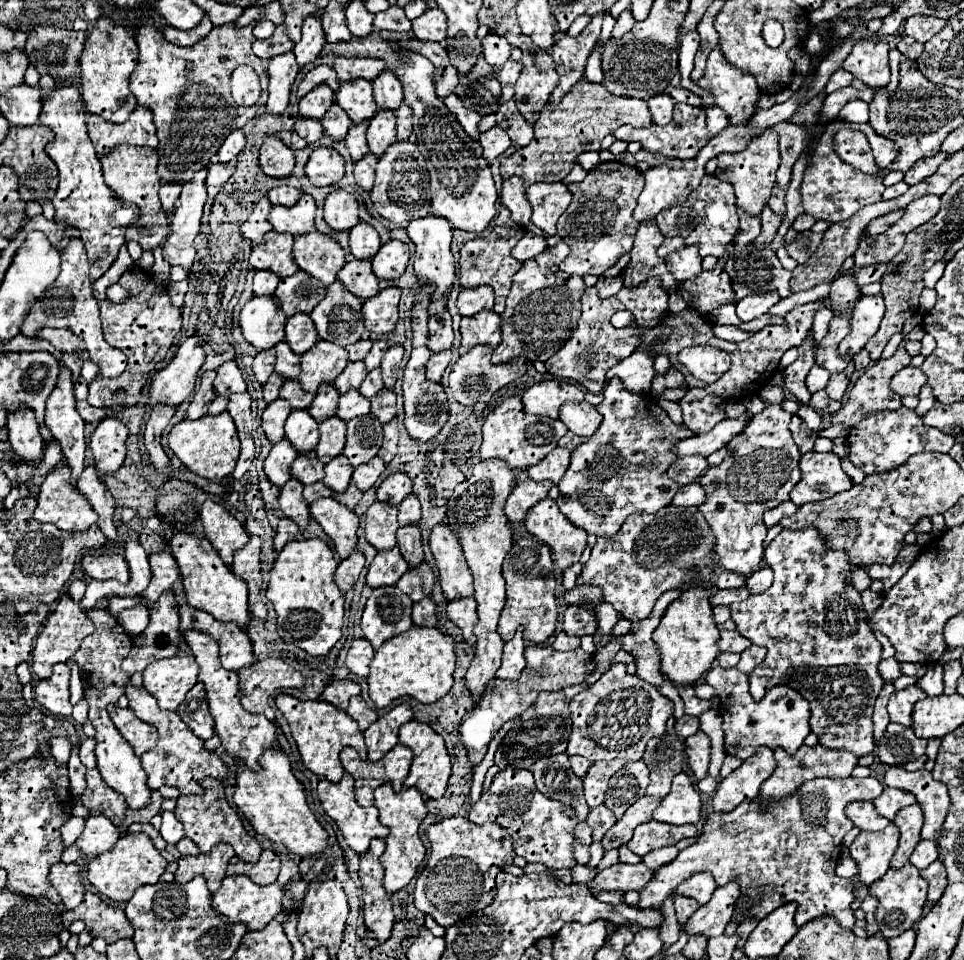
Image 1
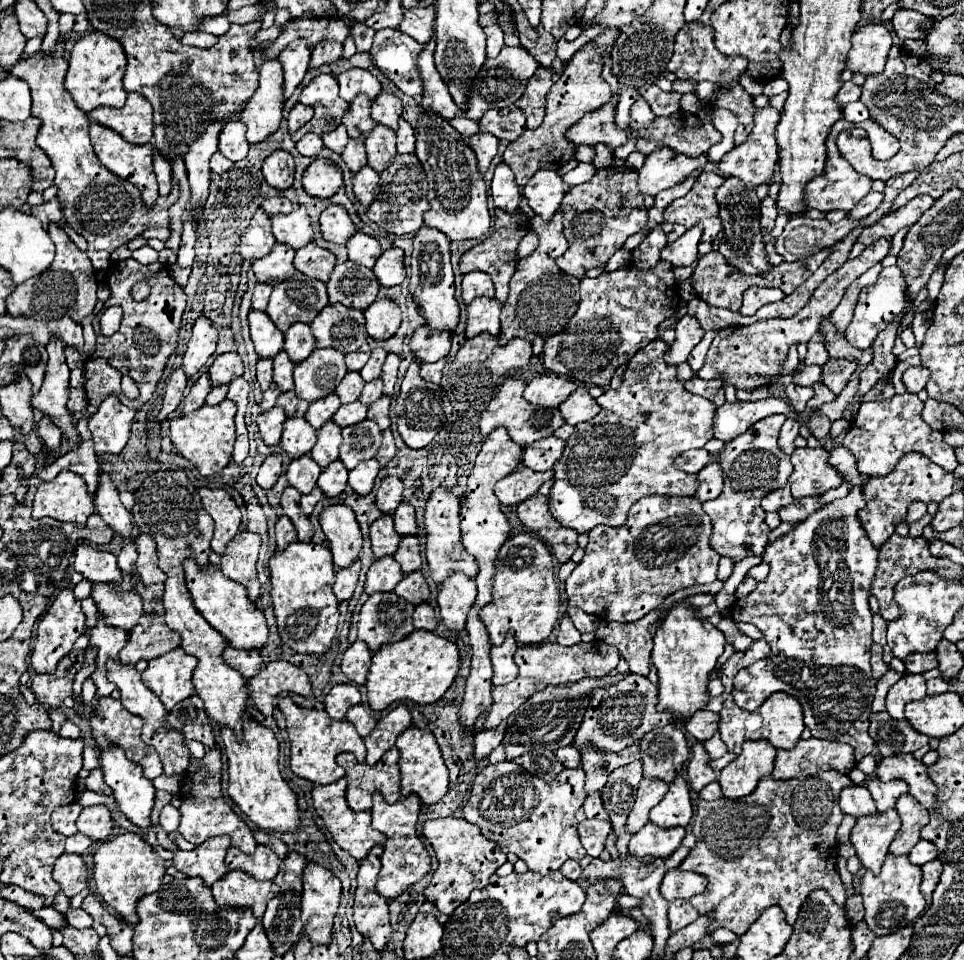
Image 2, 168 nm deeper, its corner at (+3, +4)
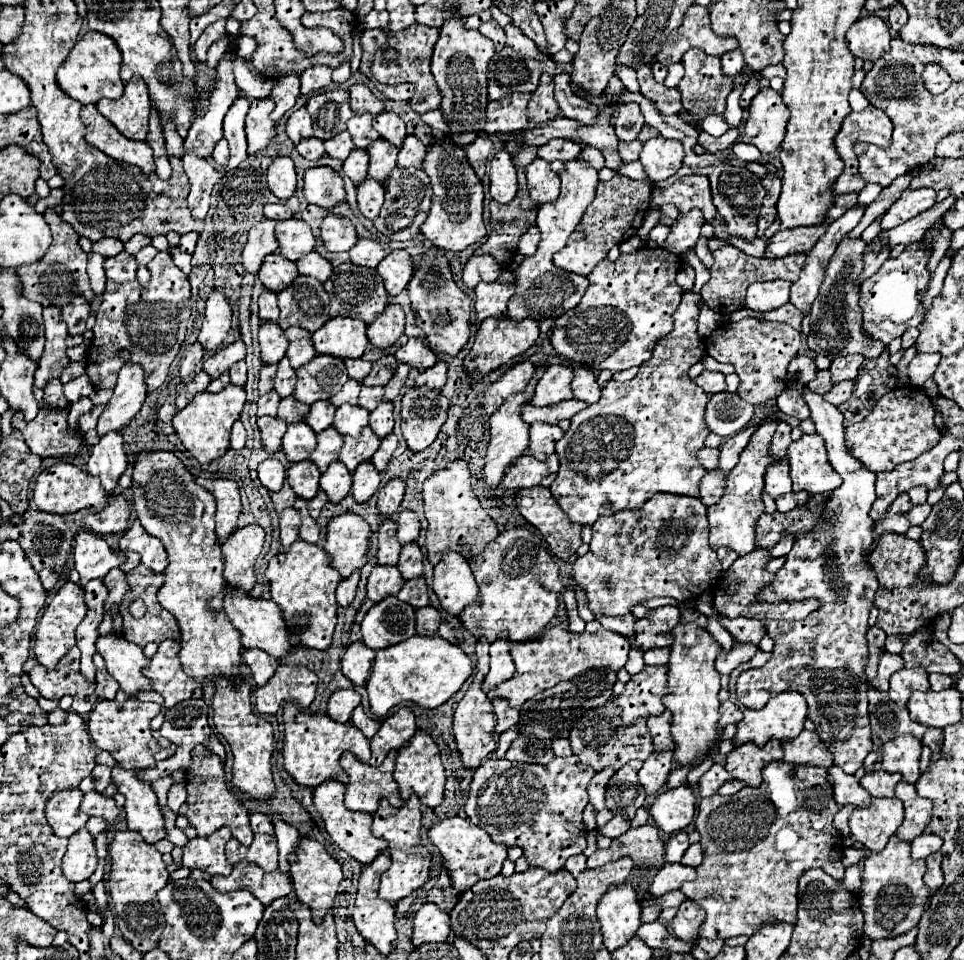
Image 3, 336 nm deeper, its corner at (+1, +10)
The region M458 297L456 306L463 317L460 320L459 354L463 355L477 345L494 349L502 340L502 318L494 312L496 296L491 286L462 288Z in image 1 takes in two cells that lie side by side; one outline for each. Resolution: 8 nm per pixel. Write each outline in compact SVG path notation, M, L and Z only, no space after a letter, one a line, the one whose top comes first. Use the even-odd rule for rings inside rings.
M488 285L462 288L458 297L456 306L462 317L475 316L481 310L492 310L496 300L493 289Z
M494 309L481 310L475 316L463 317L460 321L460 355L477 345L494 349L502 340L502 318Z

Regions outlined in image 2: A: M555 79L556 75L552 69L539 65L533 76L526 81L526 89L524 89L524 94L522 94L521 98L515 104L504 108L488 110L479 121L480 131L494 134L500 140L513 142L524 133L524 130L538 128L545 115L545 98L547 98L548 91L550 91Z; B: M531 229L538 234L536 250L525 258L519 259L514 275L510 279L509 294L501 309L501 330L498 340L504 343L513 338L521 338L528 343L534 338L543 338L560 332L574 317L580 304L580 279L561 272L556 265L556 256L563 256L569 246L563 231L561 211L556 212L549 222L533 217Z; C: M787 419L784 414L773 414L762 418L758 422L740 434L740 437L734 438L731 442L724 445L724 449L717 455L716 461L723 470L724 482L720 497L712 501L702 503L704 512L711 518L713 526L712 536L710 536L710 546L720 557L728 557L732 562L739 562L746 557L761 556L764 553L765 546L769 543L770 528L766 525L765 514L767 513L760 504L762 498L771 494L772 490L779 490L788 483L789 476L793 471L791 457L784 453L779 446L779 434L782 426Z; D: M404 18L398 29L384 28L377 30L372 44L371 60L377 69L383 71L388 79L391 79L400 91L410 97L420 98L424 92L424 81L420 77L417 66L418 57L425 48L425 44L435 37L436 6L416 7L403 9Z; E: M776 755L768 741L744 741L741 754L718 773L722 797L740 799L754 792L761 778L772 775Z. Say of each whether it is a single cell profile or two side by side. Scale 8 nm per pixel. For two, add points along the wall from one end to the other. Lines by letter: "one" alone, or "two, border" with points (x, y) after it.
A: two, border (514, 105), (523, 114), (527, 128)
B: one
C: one
D: two, border (396, 29), (403, 31), (424, 45)
E: one

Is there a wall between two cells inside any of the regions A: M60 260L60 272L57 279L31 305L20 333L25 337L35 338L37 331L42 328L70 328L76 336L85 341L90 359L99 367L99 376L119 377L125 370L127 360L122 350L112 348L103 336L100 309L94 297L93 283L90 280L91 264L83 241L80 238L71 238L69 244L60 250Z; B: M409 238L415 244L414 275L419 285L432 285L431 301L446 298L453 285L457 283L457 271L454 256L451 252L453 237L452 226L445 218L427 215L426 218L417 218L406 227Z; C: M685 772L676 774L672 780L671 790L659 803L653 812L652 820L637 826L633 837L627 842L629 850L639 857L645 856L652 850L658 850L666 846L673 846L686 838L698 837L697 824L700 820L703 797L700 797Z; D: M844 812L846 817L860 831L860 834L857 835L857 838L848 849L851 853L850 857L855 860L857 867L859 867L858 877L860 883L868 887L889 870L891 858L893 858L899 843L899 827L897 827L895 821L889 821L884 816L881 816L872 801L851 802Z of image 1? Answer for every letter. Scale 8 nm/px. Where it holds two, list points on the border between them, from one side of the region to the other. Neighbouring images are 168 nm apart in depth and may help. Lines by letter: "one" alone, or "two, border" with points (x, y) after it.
A: one
B: one
C: two, border (652, 820), (671, 824), (693, 823), (695, 825)
D: two, border (890, 821), (880, 830), (860, 831)

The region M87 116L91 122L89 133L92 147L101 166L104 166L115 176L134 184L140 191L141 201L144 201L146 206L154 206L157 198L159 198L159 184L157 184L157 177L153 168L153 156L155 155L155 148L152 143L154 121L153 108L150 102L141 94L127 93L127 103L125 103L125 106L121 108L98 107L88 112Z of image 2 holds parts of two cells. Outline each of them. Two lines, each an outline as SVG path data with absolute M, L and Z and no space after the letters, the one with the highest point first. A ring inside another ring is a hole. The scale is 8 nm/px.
M127 93L127 103L121 108L98 107L87 113L91 123L100 124L120 134L132 144L153 141L153 108L141 94Z
M96 123L90 124L89 133L93 150L101 166L104 166L115 176L134 184L140 191L141 201L144 201L146 206L154 206L157 198L159 198L159 184L157 184L157 177L153 168L153 156L155 155L153 143L132 144L124 140L114 130Z

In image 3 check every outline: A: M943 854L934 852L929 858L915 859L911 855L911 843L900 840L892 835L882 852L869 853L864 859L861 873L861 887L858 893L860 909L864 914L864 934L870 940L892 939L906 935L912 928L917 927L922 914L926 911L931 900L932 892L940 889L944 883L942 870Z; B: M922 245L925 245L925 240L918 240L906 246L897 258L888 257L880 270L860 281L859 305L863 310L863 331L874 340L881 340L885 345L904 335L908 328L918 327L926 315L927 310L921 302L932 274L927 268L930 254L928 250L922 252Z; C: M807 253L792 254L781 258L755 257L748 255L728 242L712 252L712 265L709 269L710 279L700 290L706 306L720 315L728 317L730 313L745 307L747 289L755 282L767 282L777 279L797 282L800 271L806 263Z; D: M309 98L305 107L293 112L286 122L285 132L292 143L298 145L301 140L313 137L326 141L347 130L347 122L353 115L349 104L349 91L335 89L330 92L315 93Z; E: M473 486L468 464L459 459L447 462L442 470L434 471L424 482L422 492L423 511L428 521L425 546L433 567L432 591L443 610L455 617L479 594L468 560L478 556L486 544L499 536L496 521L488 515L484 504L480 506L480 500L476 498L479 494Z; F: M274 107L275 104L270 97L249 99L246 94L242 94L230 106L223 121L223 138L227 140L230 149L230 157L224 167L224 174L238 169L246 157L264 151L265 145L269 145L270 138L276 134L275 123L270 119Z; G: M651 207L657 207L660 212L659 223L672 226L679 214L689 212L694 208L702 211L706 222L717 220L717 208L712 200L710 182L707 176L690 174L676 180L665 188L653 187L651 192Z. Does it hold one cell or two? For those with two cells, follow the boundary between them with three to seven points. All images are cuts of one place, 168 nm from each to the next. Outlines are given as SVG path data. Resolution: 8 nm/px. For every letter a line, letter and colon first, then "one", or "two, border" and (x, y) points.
A: two, border (925, 859), (926, 869), (922, 880), (932, 891)
B: one
C: one
D: two, border (305, 106), (312, 120), (313, 136)
E: two, border (467, 560), (458, 551), (449, 550), (436, 565), (432, 566)
F: two, border (251, 99), (244, 119), (248, 155)
G: two, border (657, 207), (668, 202), (680, 213)

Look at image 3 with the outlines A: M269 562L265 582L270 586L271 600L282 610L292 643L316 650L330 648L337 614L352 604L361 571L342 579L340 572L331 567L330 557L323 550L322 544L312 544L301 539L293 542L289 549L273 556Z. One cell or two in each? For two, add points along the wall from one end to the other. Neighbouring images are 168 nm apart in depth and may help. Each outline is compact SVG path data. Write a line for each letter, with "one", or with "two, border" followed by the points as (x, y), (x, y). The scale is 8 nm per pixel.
A: two, border (342, 579), (337, 584), (335, 590), (336, 601), (340, 609)

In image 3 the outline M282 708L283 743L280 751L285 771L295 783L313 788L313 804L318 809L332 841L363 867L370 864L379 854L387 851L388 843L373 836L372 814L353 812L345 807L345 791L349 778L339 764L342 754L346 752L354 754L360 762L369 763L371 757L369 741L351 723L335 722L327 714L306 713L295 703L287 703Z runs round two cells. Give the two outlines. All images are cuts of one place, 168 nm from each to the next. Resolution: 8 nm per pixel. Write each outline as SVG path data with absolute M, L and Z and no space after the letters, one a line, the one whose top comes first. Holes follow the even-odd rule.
M287 703L282 708L283 743L280 751L283 767L295 783L313 789L328 780L337 780L347 785L349 778L339 764L342 754L346 752L354 754L360 762L369 763L371 757L369 741L351 723L335 722L327 714L306 713L295 703Z
M328 780L313 789L313 804L318 809L321 820L323 820L326 832L332 841L351 858L355 858L362 866L370 864L377 859L379 854L387 851L388 843L384 839L375 838L371 832L373 815L353 812L344 805L346 785L337 780Z

